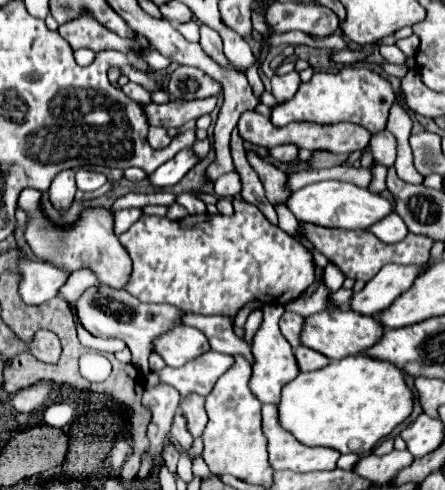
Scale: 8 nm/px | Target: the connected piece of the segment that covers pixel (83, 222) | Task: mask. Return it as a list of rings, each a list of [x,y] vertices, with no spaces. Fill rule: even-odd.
[[[24,188],[20,192],[18,208],[28,216],[24,240],[40,260],[68,270],[68,274],[88,266],[102,284],[108,284],[112,288],[122,288],[122,284],[126,284],[130,276],[130,256],[114,234],[114,212],[110,208],[86,208],[80,212],[74,224],[58,226],[52,224],[48,214],[42,210],[42,192],[36,188]]]

